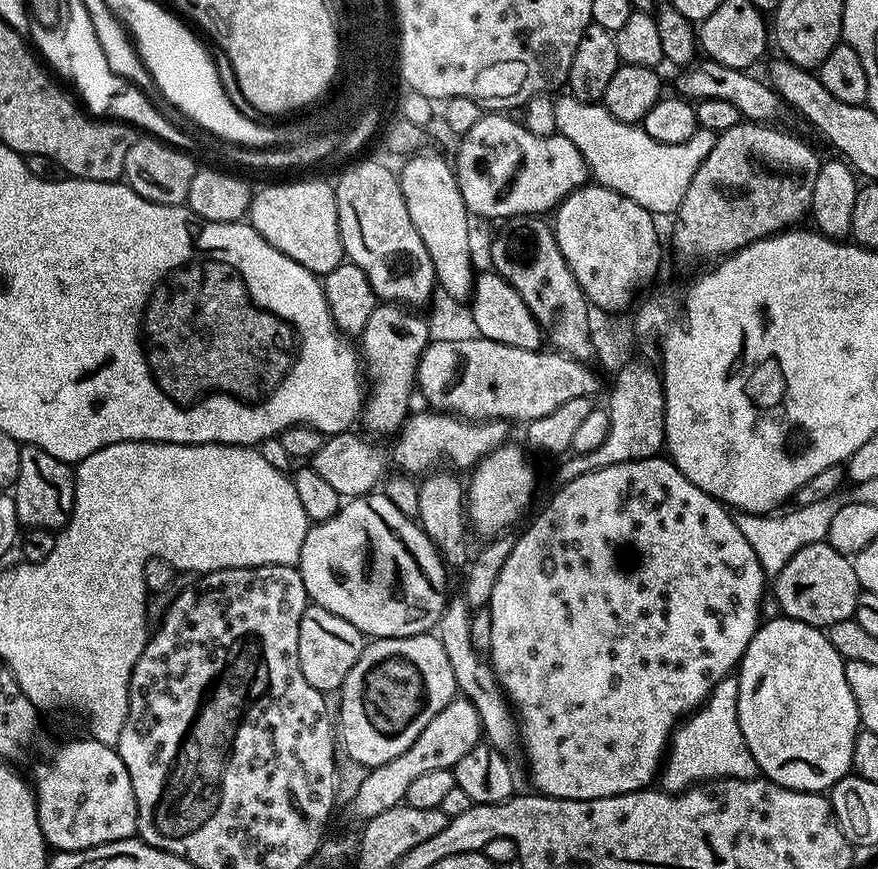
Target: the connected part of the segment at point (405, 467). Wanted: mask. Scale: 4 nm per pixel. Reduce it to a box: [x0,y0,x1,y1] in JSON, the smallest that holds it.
[392,410,509,474]

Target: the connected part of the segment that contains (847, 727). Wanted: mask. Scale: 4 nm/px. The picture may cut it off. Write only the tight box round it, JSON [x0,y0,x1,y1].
[738,618,861,793]

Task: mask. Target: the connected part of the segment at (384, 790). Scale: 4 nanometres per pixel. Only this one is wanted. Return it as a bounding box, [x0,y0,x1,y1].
[350,698,481,822]

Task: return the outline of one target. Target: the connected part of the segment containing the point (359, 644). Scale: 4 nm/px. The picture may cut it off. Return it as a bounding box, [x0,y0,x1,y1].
[298,606,366,694]

